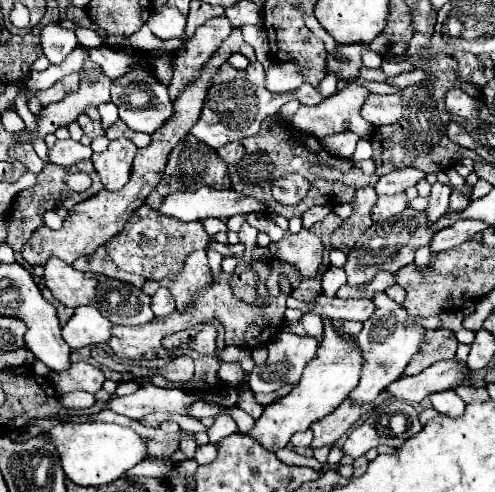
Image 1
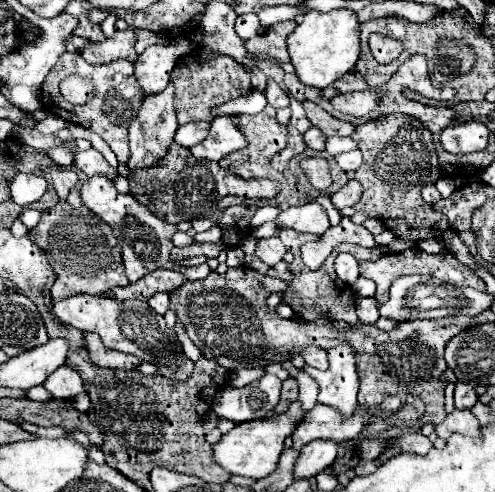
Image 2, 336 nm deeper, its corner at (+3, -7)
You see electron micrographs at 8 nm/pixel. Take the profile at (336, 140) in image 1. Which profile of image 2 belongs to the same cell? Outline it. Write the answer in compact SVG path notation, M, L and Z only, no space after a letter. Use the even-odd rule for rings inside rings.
M350 150L350 152L342 152L336 156L336 162L342 170L358 170L362 164L362 154L358 150Z

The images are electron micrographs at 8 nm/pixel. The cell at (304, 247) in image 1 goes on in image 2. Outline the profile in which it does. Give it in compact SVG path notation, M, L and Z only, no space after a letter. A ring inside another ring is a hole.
M278 236L266 238L266 240L258 240L256 252L254 252L254 256L256 256L258 260L262 260L264 264L268 264L268 266L278 264L284 254L286 254L286 248L284 248L284 244L280 242Z

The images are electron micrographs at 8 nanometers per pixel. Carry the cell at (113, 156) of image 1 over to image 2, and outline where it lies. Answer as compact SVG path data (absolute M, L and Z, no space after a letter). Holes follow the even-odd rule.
M92 176L90 180L86 180L82 184L82 200L96 216L100 216L116 232L116 238L122 244L122 260L124 260L126 276L130 282L136 282L142 276L146 276L148 272L154 272L158 268L182 272L188 281L204 279L211 272L206 263L195 267L179 267L170 262L168 256L174 247L172 234L176 232L176 226L156 218L148 208L144 208L140 202L136 202L134 196L118 194L114 184L108 178Z

